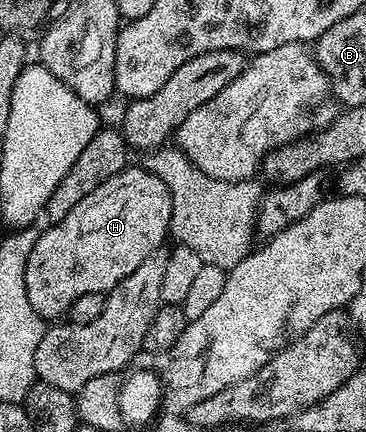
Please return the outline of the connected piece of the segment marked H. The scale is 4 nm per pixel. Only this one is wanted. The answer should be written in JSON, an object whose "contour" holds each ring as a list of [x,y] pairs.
{"contour":[[[129,166],[122,173],[108,178],[87,194],[62,221],[45,226],[38,241],[34,241],[34,250],[26,263],[26,297],[34,305],[45,321],[56,321],[67,316],[70,305],[86,293],[104,295],[114,290],[142,261],[149,259],[156,251],[165,246],[164,238],[169,238],[172,226],[172,198],[170,189],[153,171],[145,171],[143,166]]]}

